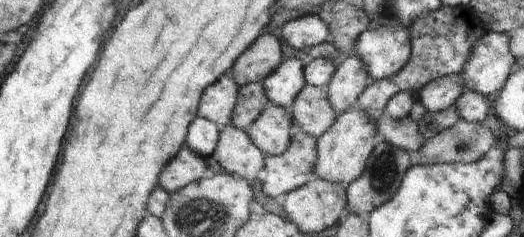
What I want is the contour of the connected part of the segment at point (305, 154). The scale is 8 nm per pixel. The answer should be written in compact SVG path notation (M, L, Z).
M292 126L288 149L279 156L265 156L266 178L261 181L263 193L274 199L304 185L314 173L316 141L298 126Z

